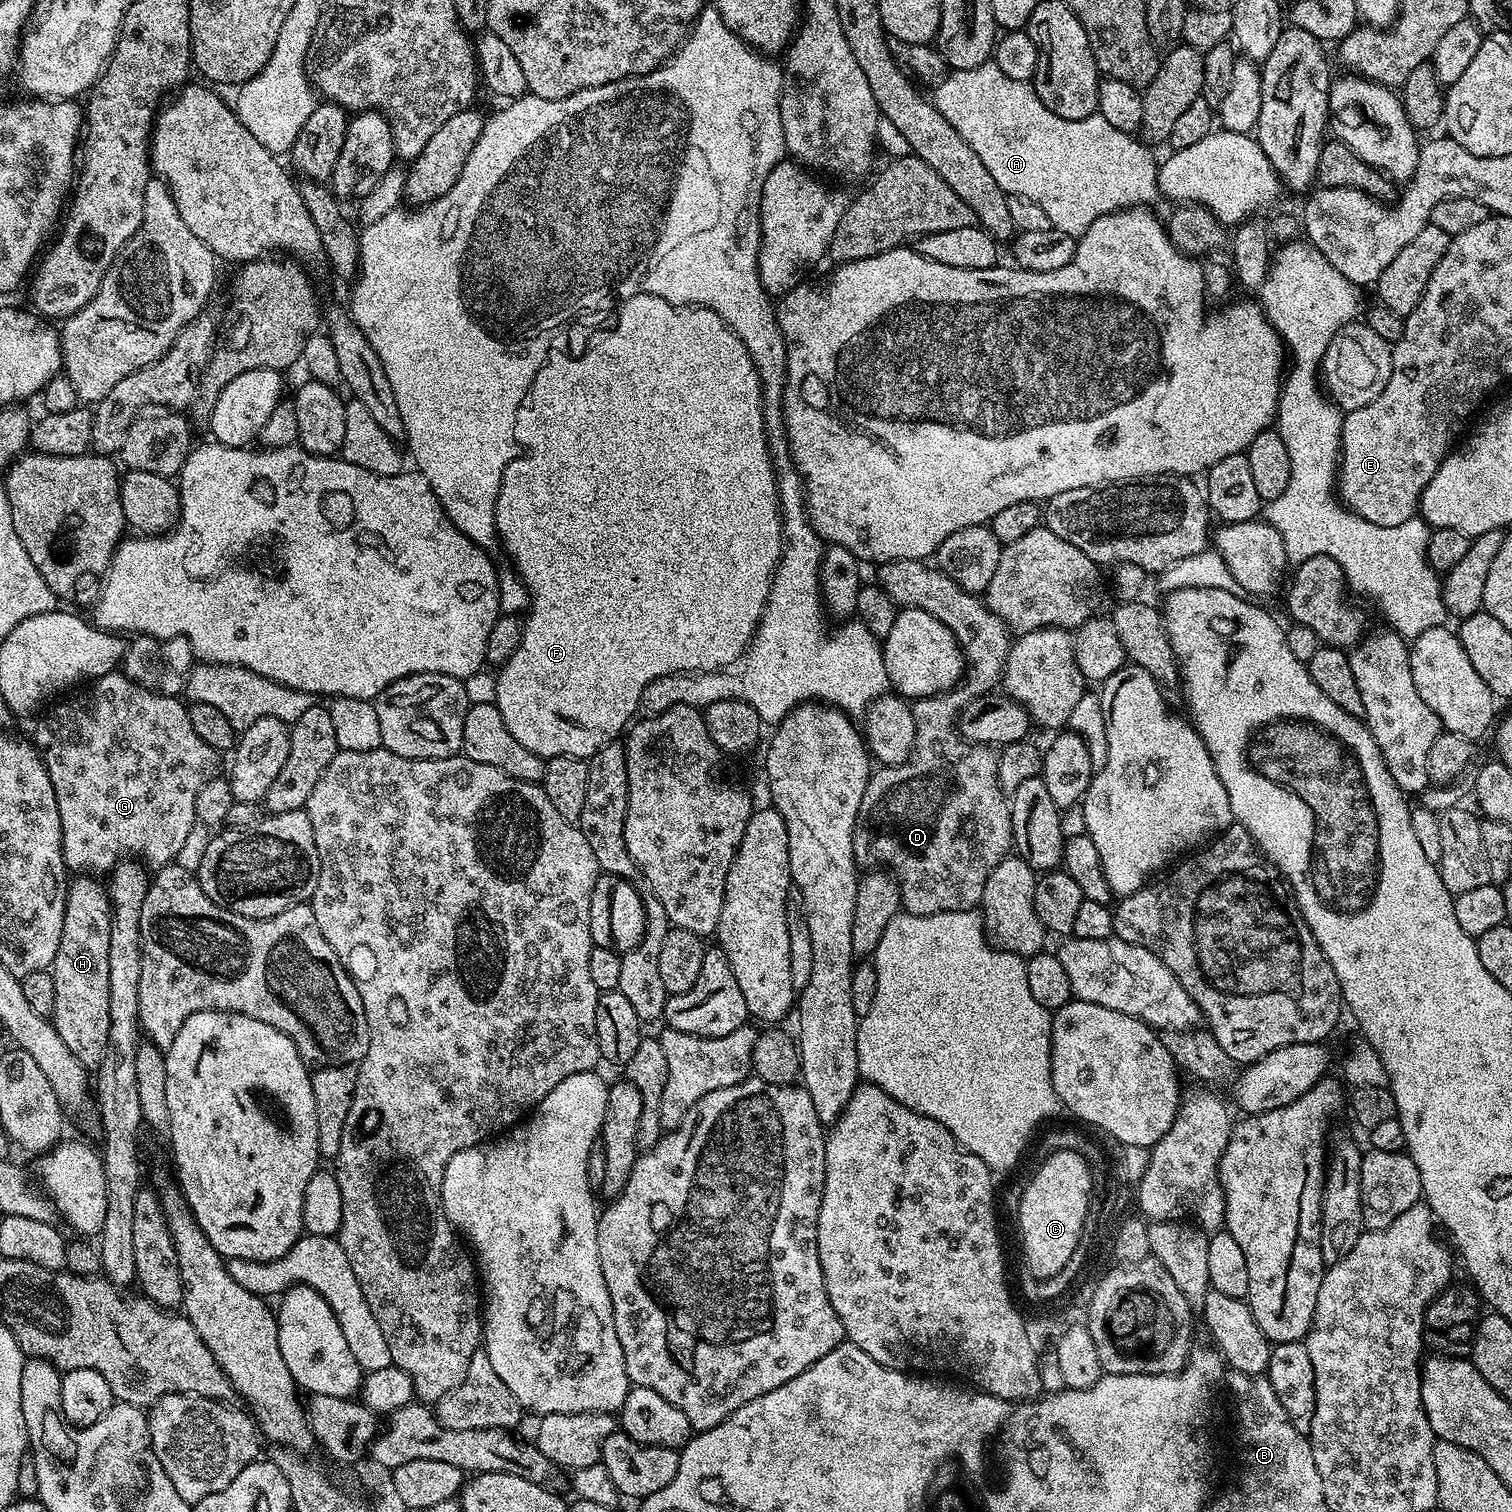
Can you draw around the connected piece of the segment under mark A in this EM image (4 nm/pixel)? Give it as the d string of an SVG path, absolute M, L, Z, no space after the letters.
M995 62L974 70L953 71L940 81L934 95L936 109L950 126L954 126L954 130L958 130L958 134L962 134L970 150L982 158L982 166L990 170L994 182L998 182L1009 197L1042 206L1052 227L1062 230L1067 236L1079 238L1098 218L1122 208L1151 205L1151 200L1158 196L1158 156L1156 160L1152 153L1155 151L1143 139L1114 130L1114 126L1099 114L1081 120L1058 118L1058 114L1051 112L1042 98L1038 98L1031 83L1006 77Z

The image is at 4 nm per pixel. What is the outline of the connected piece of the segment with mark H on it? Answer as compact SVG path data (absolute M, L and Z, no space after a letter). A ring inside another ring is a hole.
M88 874L71 879L62 937L51 966L54 978L54 1010L50 1017L66 1048L84 1068L95 1070L106 1054L110 1032L110 930L112 910L107 887Z

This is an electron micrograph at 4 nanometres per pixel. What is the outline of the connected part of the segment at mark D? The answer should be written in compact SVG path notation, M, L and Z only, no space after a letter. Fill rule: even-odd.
M887 560L886 563L879 565L878 571L880 571L880 577L878 577L880 588L886 590L886 594L890 594L890 598L894 598L897 606L901 609L917 608L918 610L926 610L926 614L934 614L934 618L938 618L938 622L942 622L942 626L946 626L950 630L950 634L954 634L958 646L964 652L966 667L964 675L956 687L937 696L927 696L915 701L911 705L914 726L916 727L916 749L912 751L911 760L906 764L881 767L879 770L873 771L872 775L868 777L866 794L862 794L862 806L858 806L858 818L854 822L854 858L861 869L876 870L883 866L891 871L897 882L900 883L900 903L903 911L915 916L942 914L943 912L967 912L979 905L982 898L982 890L986 890L986 878L990 878L990 870L994 870L994 866L998 866L998 862L1002 862L1005 856L1013 851L1014 841L1012 839L1012 809L1010 807L1010 800L1004 789L1001 788L1000 779L998 778L997 749L987 744L971 744L969 740L965 740L960 734L958 721L960 711L971 700L979 696L988 695L989 692L993 691L1001 683L1010 647L1010 633L1002 622L1002 618L998 618L998 614L989 612L987 604L984 603L979 595L962 590L962 586L958 586L958 582L950 579L941 568L936 567L935 563L923 560Z

